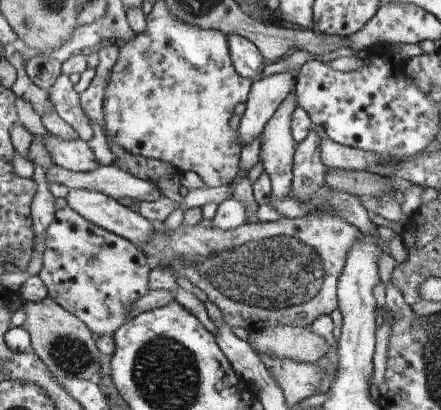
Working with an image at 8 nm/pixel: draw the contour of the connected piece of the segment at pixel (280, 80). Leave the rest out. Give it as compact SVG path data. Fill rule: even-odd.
M287 71L254 82L237 128L243 148L261 136L265 125L273 118L281 103L296 88L298 75L297 71Z

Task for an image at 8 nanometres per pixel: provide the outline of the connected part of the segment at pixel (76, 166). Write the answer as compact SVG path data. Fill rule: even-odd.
M51 134L50 136L50 139L43 140L43 144L51 154L54 164L82 173L93 172L102 167L97 162L97 158L95 158L93 150L89 148L87 141L83 139L65 141L57 136Z

